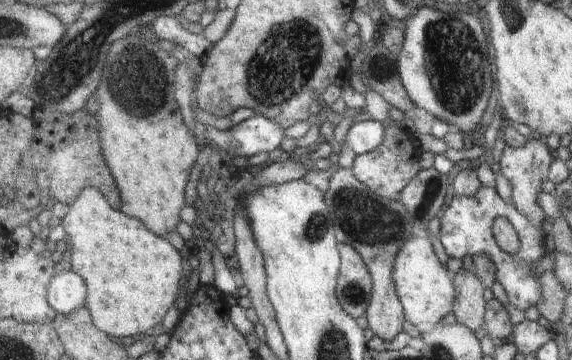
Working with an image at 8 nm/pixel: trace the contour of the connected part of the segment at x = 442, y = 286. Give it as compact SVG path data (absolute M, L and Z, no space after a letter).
M413 234L398 250L394 260L394 283L397 285L398 297L405 309L406 320L417 326L421 332L433 330L443 318L454 310L454 282L447 276L445 266L437 260L431 242L427 238L415 238Z

